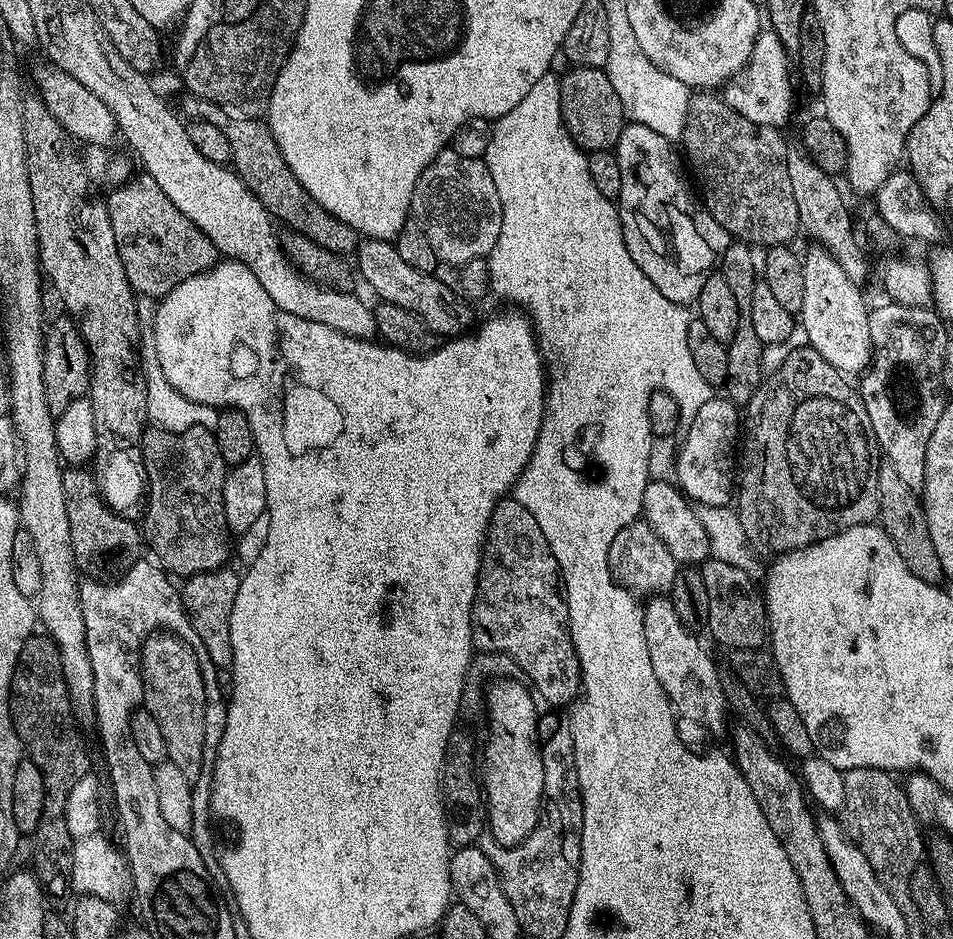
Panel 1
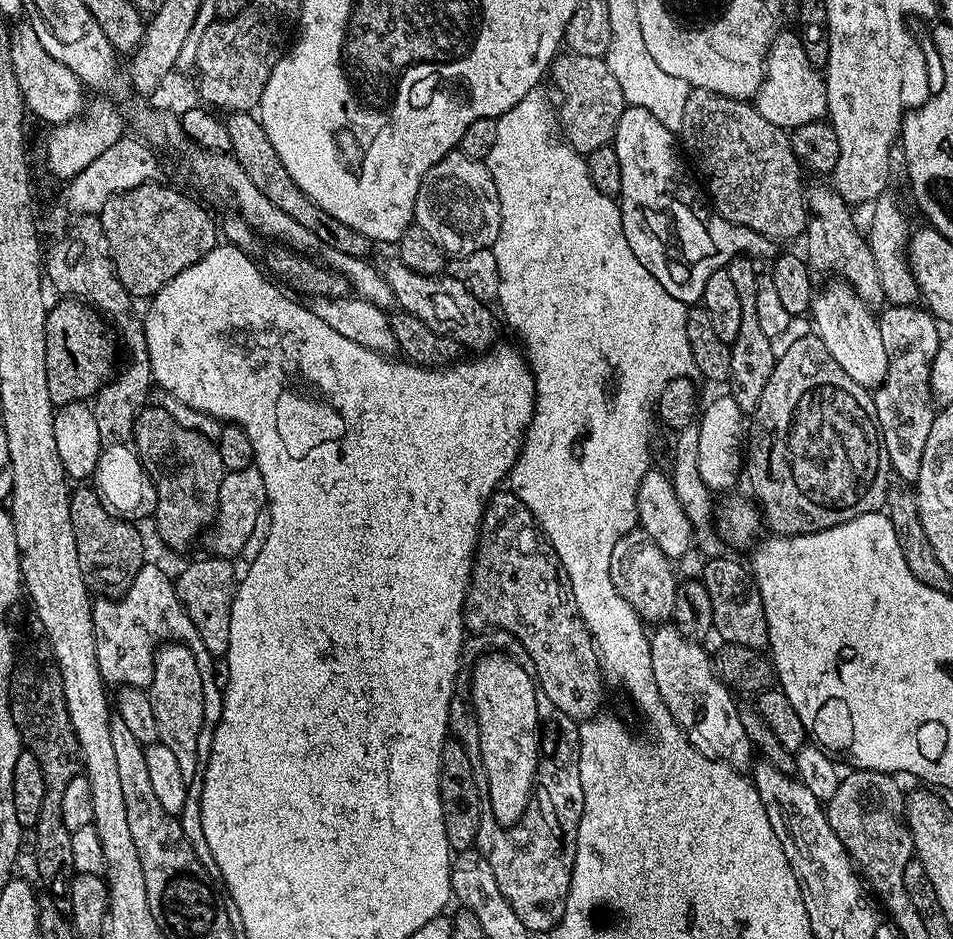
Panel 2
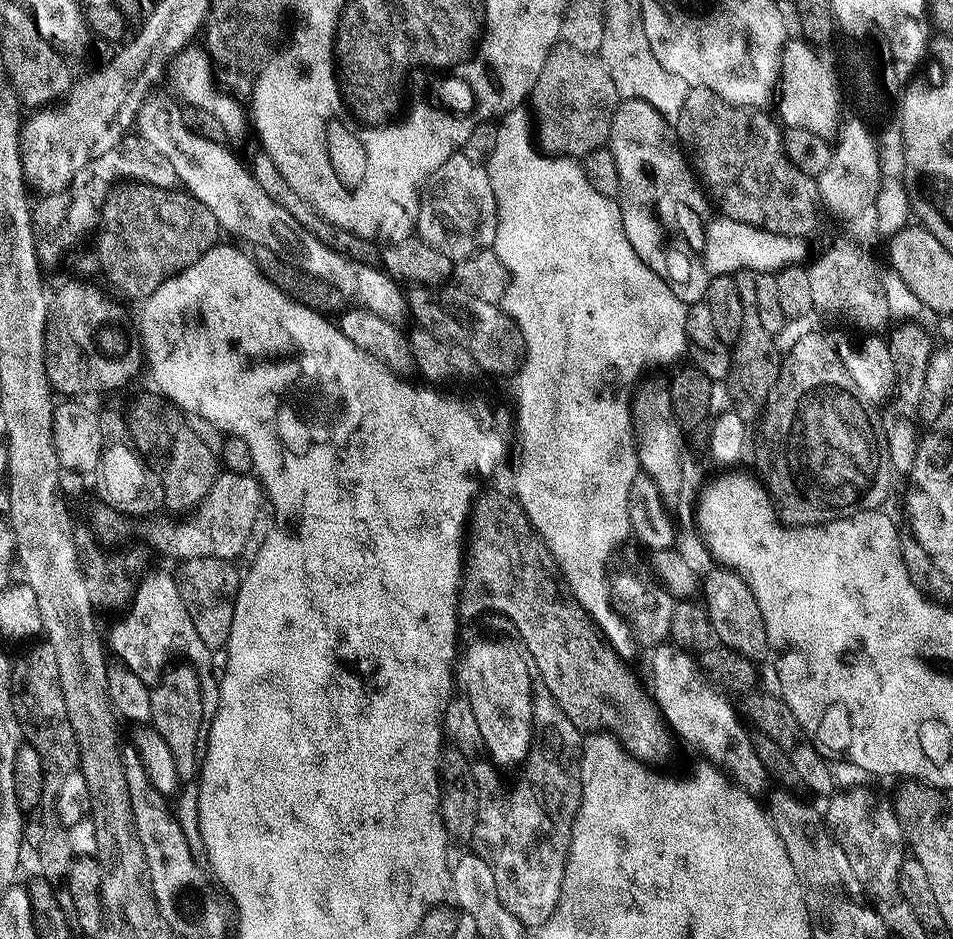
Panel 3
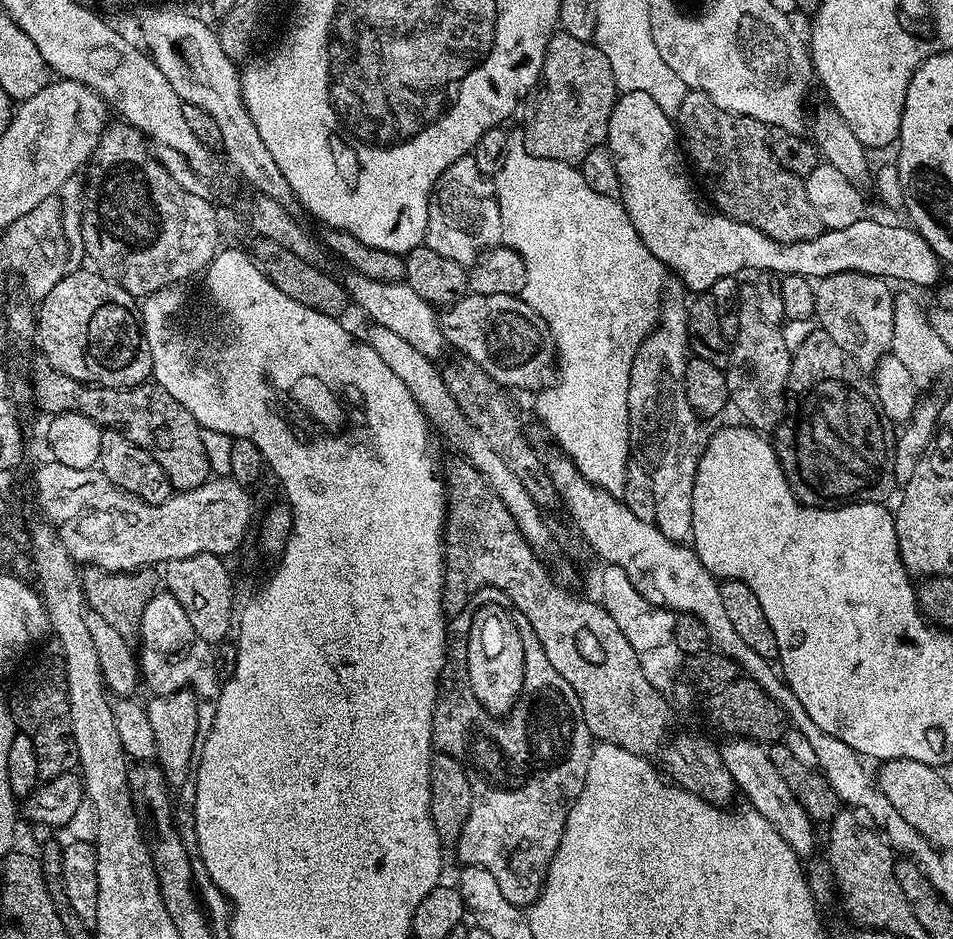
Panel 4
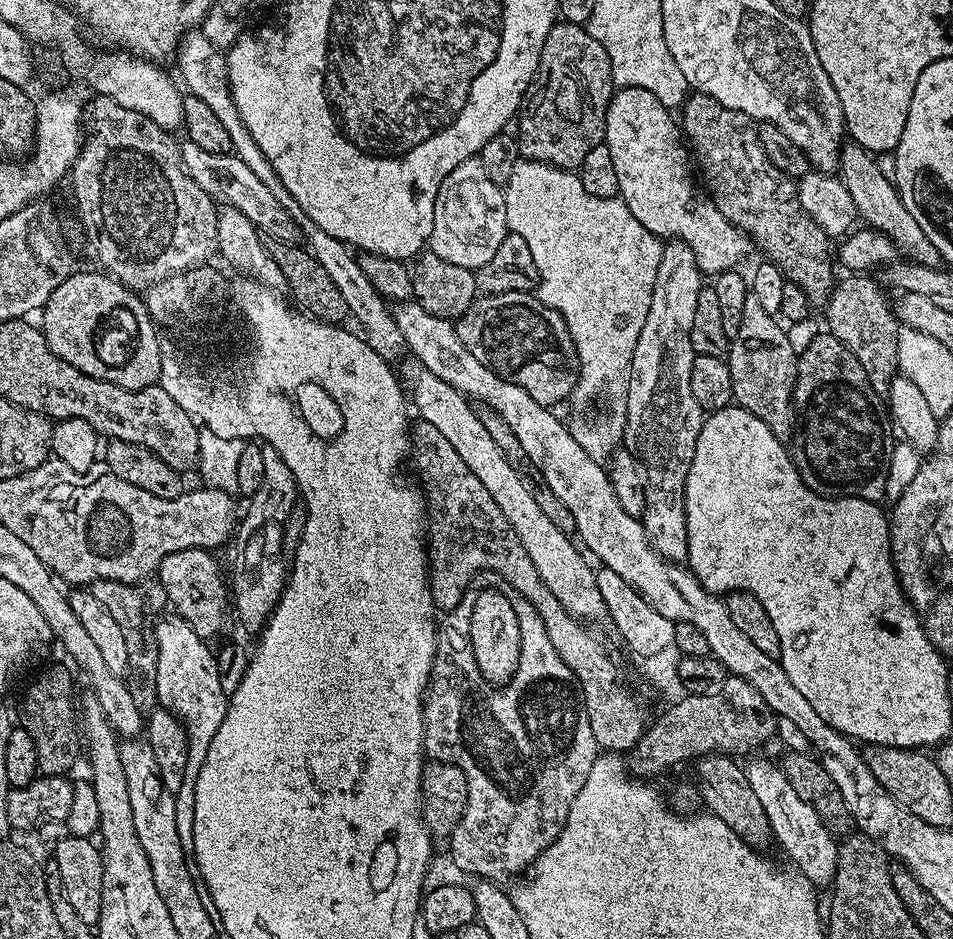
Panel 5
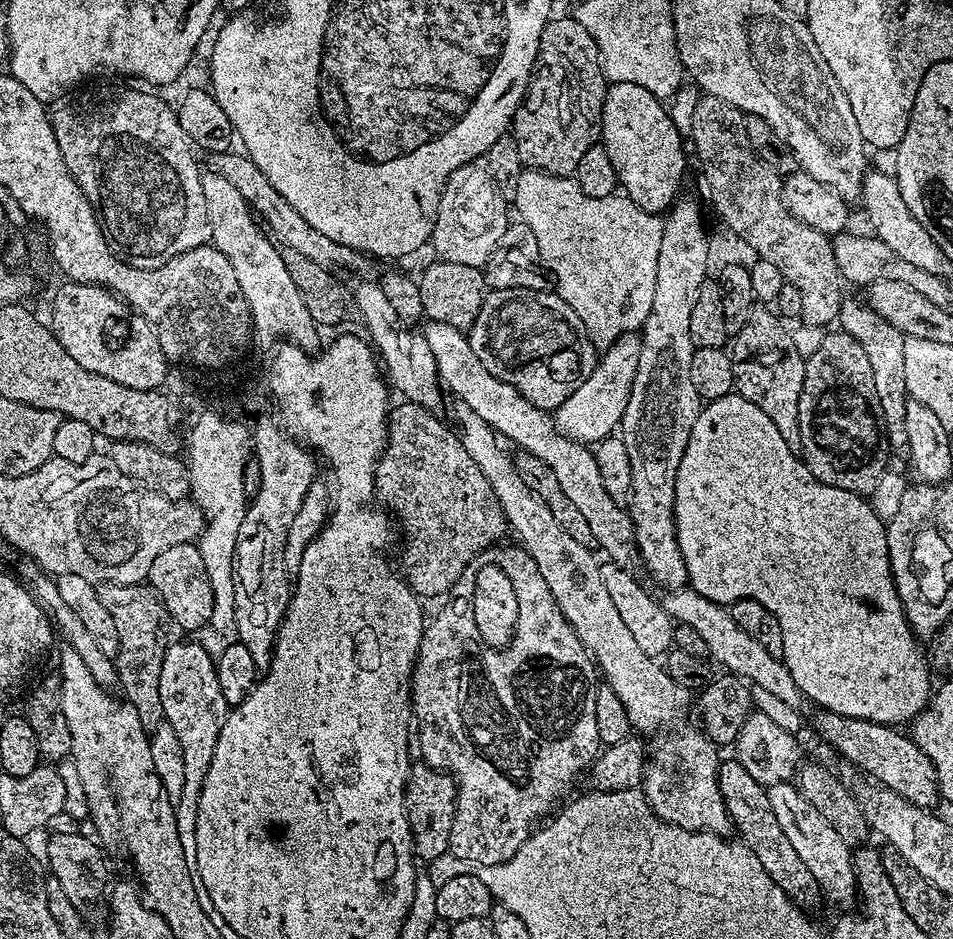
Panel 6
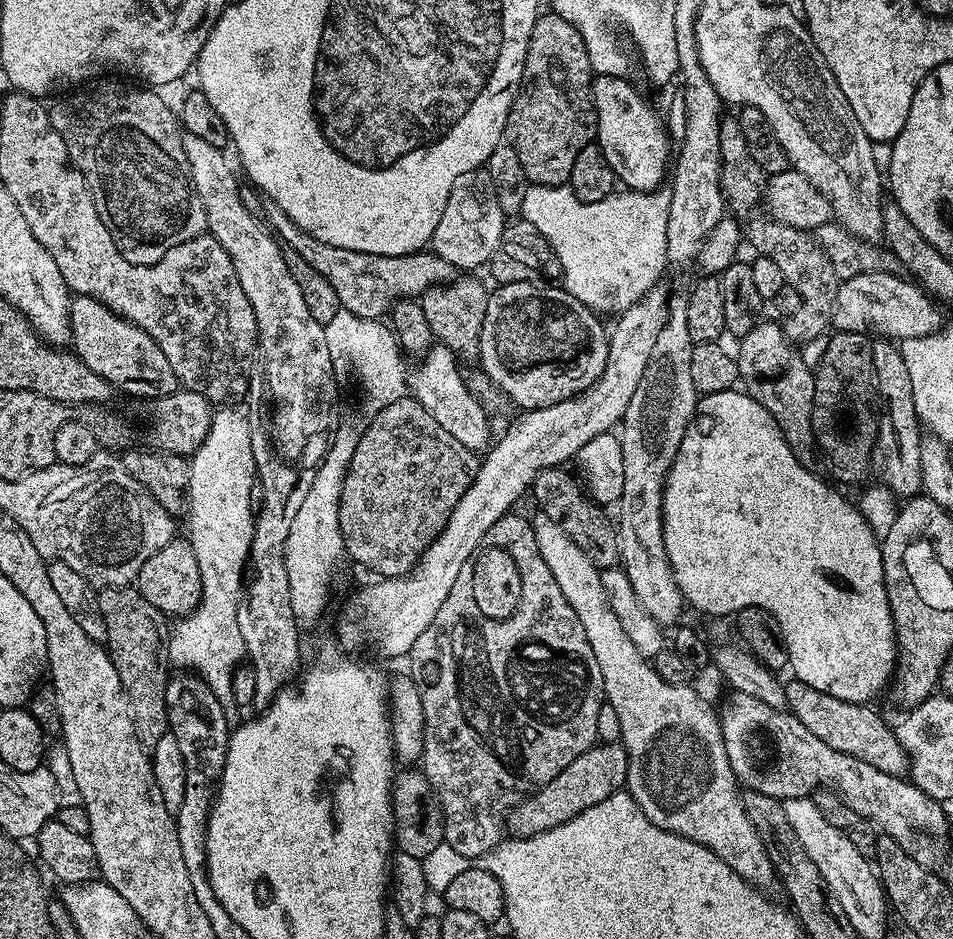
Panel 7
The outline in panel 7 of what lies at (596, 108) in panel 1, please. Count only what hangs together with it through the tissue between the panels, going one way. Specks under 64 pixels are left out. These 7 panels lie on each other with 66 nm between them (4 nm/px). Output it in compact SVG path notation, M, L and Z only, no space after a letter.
M554 11L537 16L524 63L524 82L504 127L507 143L522 162L532 184L568 184L574 158L596 138L596 107L592 101L594 73L582 34Z

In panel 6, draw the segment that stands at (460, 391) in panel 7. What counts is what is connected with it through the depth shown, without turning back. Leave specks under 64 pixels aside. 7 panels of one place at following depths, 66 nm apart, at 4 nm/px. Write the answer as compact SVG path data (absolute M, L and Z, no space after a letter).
M375 281L362 282L355 288L354 304L366 326L369 336L367 339L371 347L384 359L382 366L391 387L404 392L405 401L422 404L429 410L435 409L435 404L440 400L442 385L436 375L436 363L432 352L426 346L423 335L416 330L402 330L400 321L390 307L390 301L386 298L386 294L382 294L379 283Z

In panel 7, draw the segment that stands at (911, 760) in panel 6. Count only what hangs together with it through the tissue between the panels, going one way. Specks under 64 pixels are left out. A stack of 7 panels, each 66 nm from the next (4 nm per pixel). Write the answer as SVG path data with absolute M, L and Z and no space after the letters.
M792 678L784 684L784 693L788 703L787 711L815 734L830 750L845 752L850 758L868 762L882 774L903 777L909 771L908 755L898 742L893 725L887 724L872 706L842 702L840 698L830 698L812 686L806 686L801 680Z

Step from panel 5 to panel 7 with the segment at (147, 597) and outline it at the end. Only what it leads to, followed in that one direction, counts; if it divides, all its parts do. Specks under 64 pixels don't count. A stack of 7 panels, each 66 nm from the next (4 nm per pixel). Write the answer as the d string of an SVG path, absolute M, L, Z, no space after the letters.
M132 586L100 588L96 601L98 610L102 610L102 622L106 622L108 657L114 662L114 670L118 670L118 678L134 714L134 734L145 746L157 744L169 735L166 714L166 686L170 679L166 643L170 635L169 617L150 606Z

